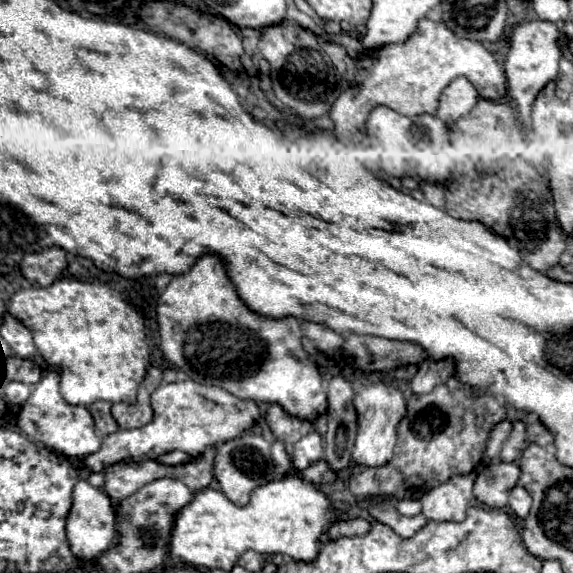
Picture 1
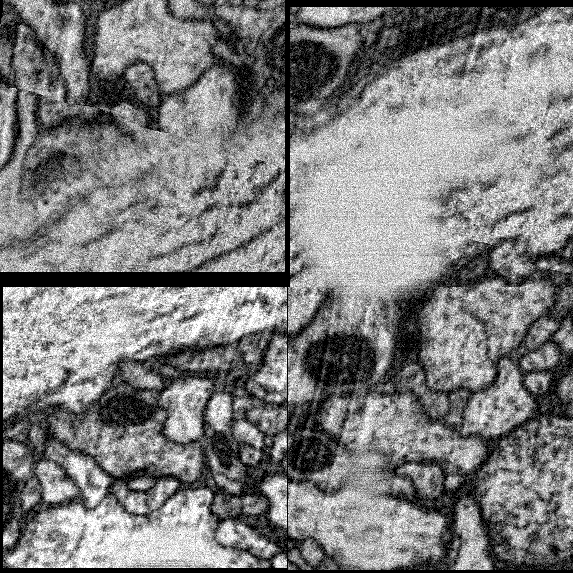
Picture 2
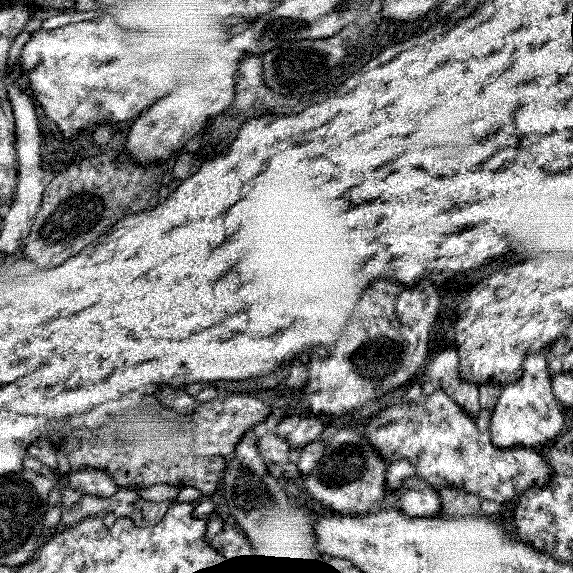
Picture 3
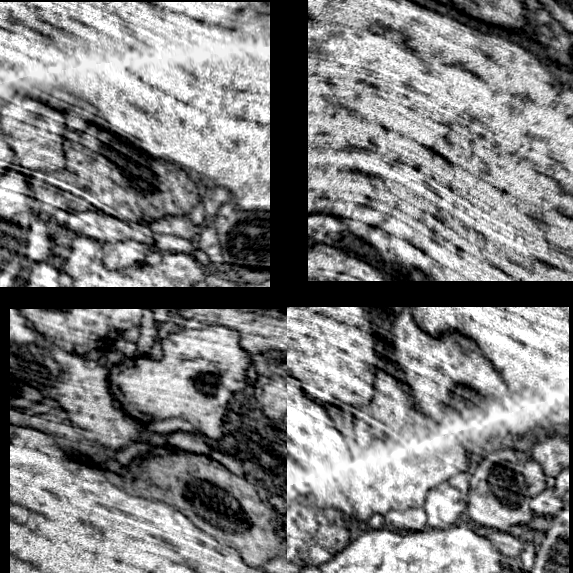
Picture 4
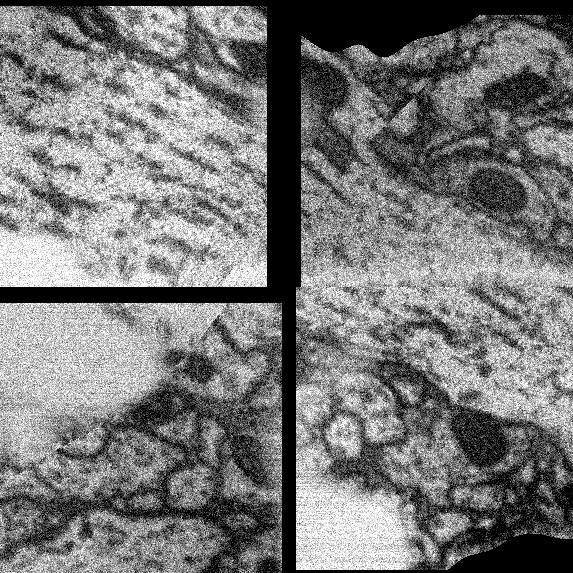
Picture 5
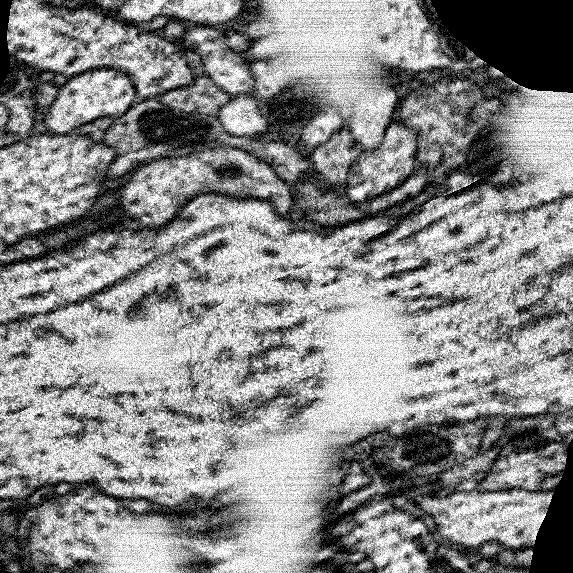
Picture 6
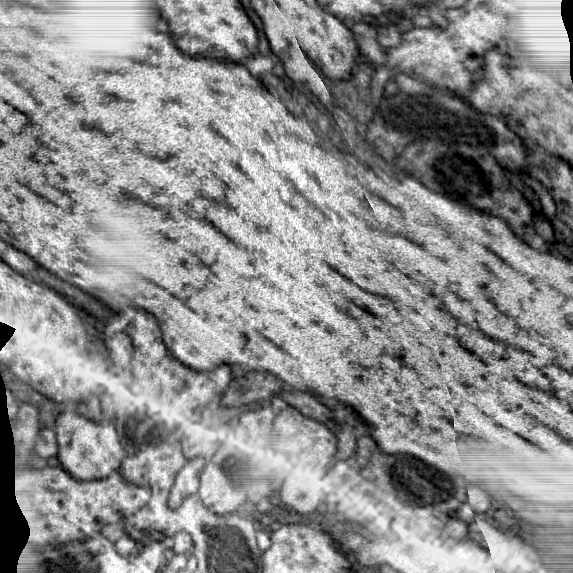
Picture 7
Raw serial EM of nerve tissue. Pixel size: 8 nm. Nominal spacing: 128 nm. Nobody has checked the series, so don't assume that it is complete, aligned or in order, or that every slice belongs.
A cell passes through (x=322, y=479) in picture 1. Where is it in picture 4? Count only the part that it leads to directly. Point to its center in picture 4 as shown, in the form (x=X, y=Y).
(x=545, y=504)

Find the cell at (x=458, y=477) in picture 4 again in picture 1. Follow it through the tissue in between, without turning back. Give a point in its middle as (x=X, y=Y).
(x=173, y=458)

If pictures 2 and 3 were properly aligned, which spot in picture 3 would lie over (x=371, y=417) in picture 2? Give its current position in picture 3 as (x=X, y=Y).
(x=404, y=419)

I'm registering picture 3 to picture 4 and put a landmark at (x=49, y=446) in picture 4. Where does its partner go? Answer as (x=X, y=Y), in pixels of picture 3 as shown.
(x=246, y=133)

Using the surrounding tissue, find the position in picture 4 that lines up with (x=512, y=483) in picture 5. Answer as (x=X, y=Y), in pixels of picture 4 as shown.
(x=175, y=231)

